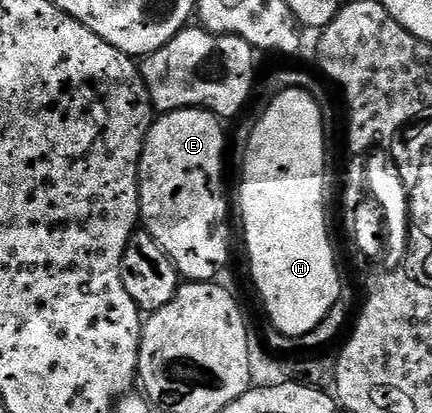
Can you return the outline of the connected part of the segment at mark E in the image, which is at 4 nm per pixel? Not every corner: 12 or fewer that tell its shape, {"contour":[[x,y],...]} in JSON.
{"contour":[[202,108],[153,119],[143,231],[188,282],[228,264],[224,128]]}

